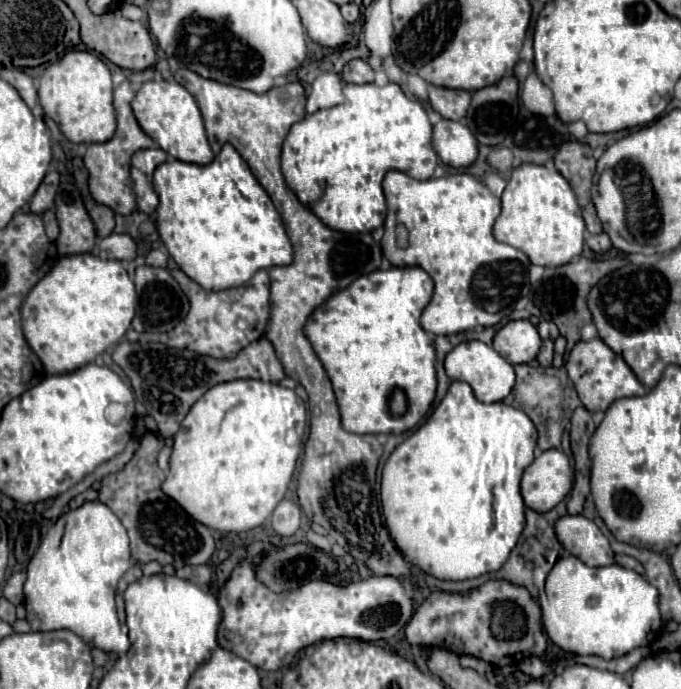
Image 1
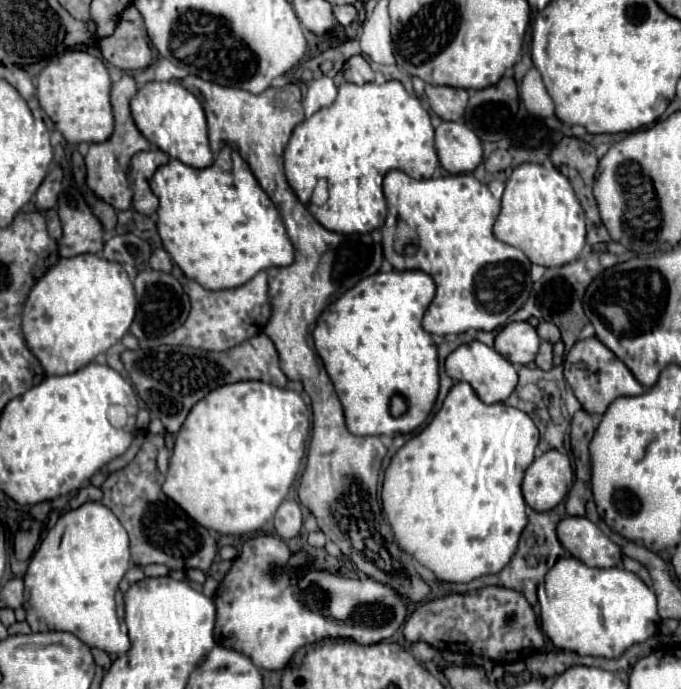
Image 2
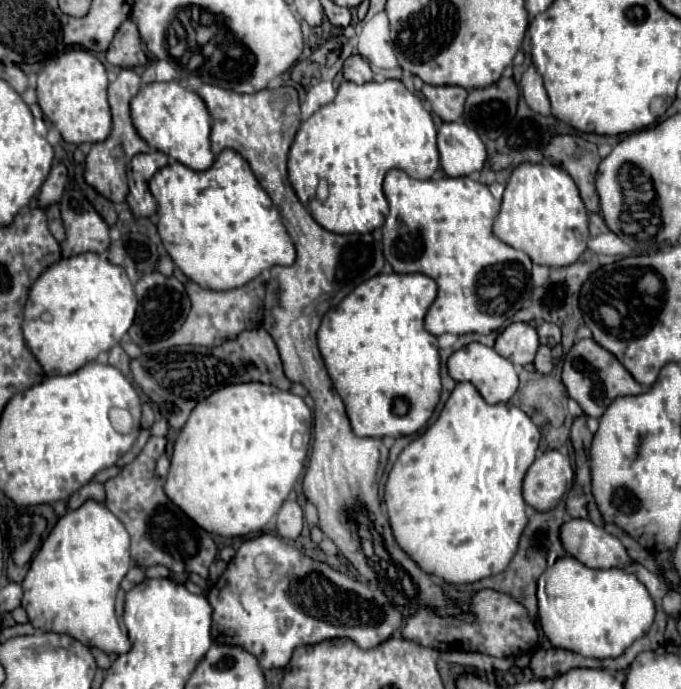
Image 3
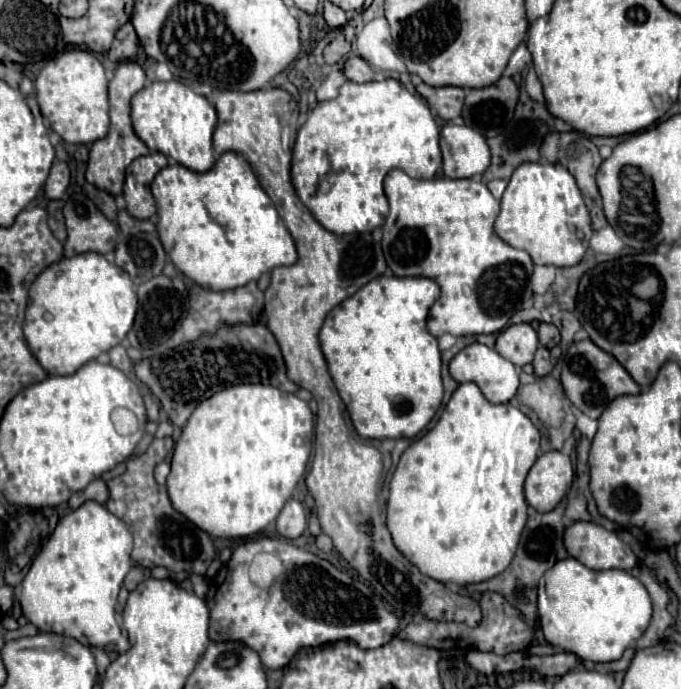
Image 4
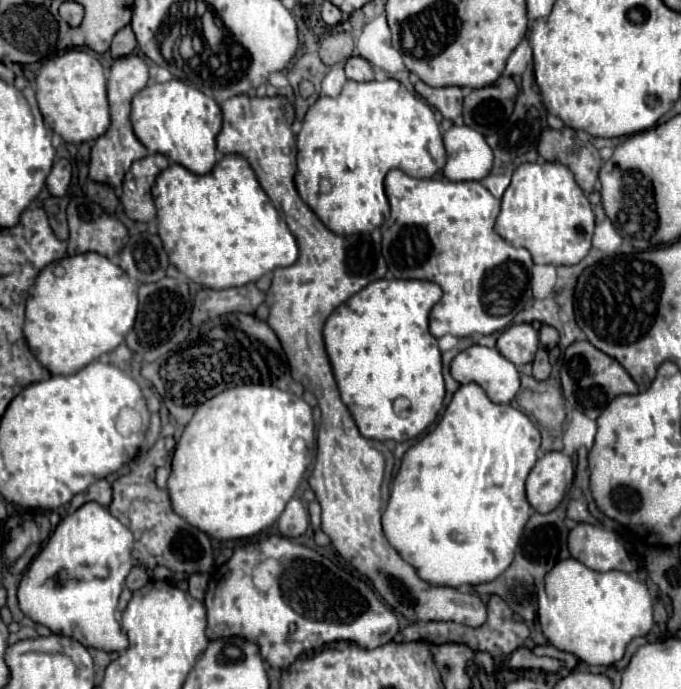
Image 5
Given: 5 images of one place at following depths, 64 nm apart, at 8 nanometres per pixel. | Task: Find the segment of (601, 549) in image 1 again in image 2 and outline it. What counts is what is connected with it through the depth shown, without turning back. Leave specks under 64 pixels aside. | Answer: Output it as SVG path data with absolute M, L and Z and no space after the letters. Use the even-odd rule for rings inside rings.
M564 518L558 524L560 544L578 560L592 568L612 568L622 564L622 550L588 518Z

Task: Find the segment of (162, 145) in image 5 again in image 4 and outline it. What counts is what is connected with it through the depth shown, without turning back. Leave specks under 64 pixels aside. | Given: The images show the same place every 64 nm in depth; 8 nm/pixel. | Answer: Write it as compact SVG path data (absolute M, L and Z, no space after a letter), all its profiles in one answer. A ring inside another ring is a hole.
M178 80L152 82L132 98L132 124L138 138L152 150L176 160L178 164L194 170L208 172L216 162L212 148L212 134L218 122L212 102Z

